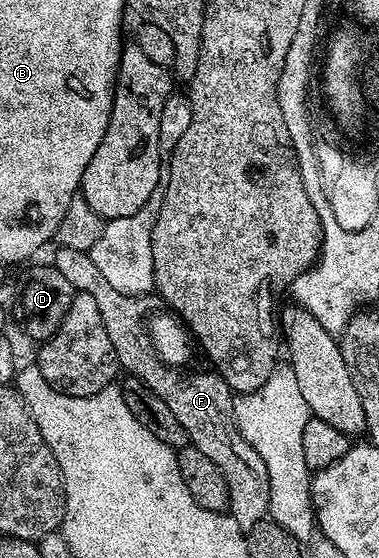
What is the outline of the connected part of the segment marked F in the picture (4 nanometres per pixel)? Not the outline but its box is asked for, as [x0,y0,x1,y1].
[51,248,271,532]

